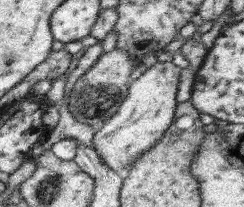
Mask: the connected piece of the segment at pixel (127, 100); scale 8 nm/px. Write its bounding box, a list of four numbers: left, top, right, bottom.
[93,61,181,174]

